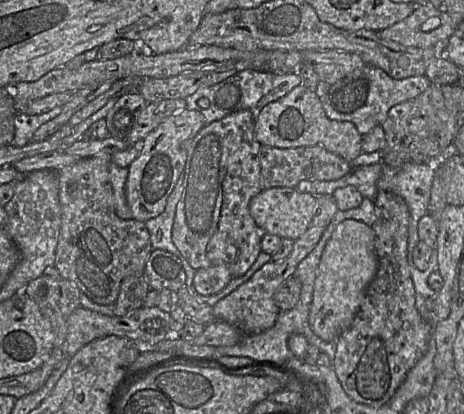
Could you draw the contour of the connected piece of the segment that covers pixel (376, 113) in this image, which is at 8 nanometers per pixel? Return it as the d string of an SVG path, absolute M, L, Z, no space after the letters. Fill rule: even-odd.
M366 64L329 85L319 99L328 118L352 122L359 134L365 135L386 119L391 107L417 97L430 85L430 80L424 75L398 80L390 77L384 70Z

